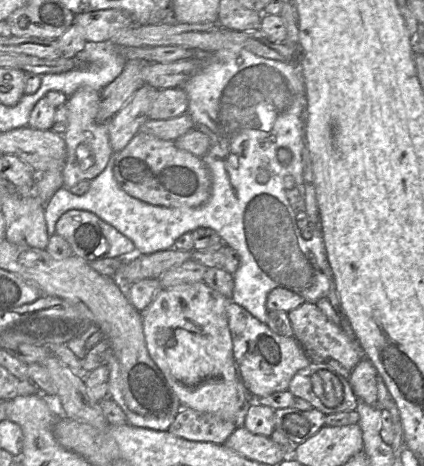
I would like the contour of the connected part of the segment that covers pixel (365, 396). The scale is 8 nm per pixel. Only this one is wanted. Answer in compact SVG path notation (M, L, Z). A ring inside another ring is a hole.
M367 358L351 370L348 379L358 400L369 405L378 405L377 373Z

